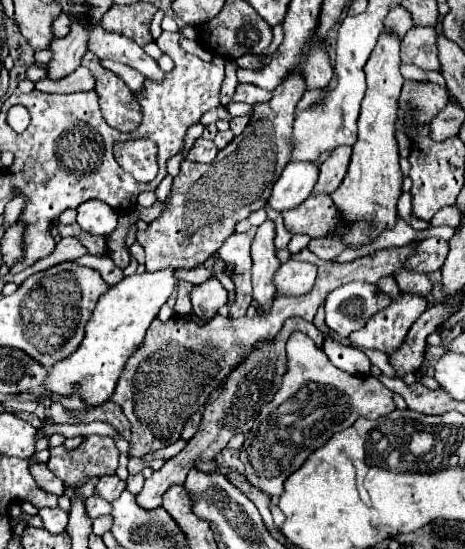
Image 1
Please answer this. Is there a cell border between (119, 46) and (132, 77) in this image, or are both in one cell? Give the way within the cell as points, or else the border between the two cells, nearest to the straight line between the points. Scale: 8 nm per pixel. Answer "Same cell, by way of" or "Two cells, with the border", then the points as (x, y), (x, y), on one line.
Two cells, with the border (99, 59), (107, 58), (116, 62), (122, 62), (122, 64), (126, 64), (126, 66), (141, 72), (145, 79)

